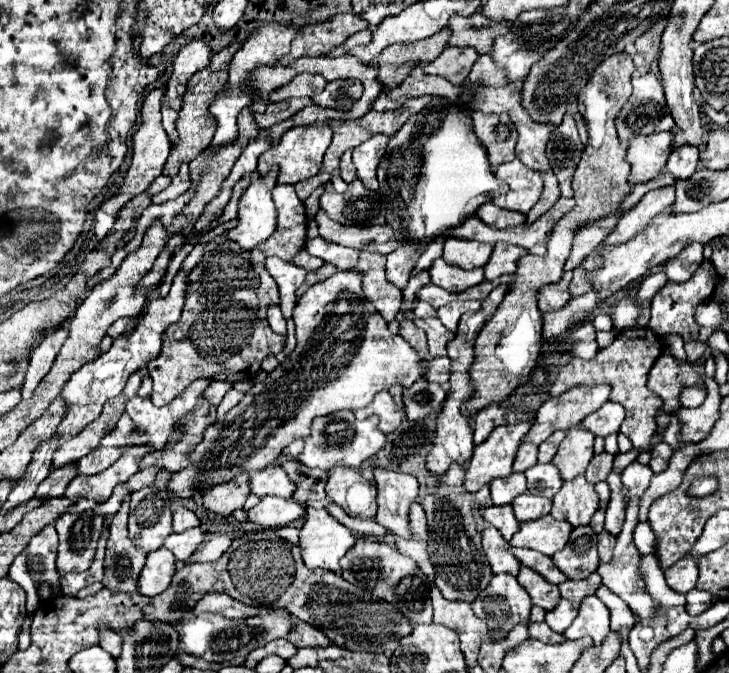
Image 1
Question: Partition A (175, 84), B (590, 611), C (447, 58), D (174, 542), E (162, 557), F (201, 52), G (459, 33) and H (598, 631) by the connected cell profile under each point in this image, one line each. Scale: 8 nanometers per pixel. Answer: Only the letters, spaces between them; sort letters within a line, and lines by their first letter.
A F
B H
C
D
E
G

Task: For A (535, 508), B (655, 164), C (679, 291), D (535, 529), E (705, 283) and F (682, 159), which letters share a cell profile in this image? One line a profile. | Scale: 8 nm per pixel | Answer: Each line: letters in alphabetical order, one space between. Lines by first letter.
A
B
C E
D
F

